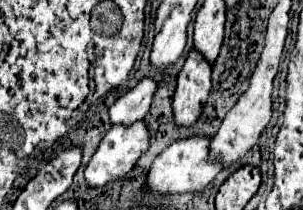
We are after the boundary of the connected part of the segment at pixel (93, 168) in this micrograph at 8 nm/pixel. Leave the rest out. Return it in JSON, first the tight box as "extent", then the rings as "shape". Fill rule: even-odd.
{"extent":[84,121,148,187],"shape":[[[144,121],[134,123],[134,127],[124,127],[124,125],[112,125],[112,129],[106,133],[106,137],[100,141],[96,153],[92,155],[84,175],[88,185],[92,187],[102,187],[108,181],[120,179],[124,177],[140,159],[140,155],[144,155],[144,151],[148,151],[148,127]]]}

